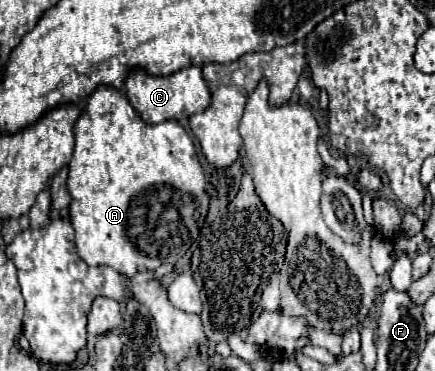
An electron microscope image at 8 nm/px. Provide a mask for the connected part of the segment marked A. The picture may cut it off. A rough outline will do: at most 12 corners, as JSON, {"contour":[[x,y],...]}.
{"contour":[[100,85],[74,123],[88,265],[176,263],[208,211],[178,121]]}

